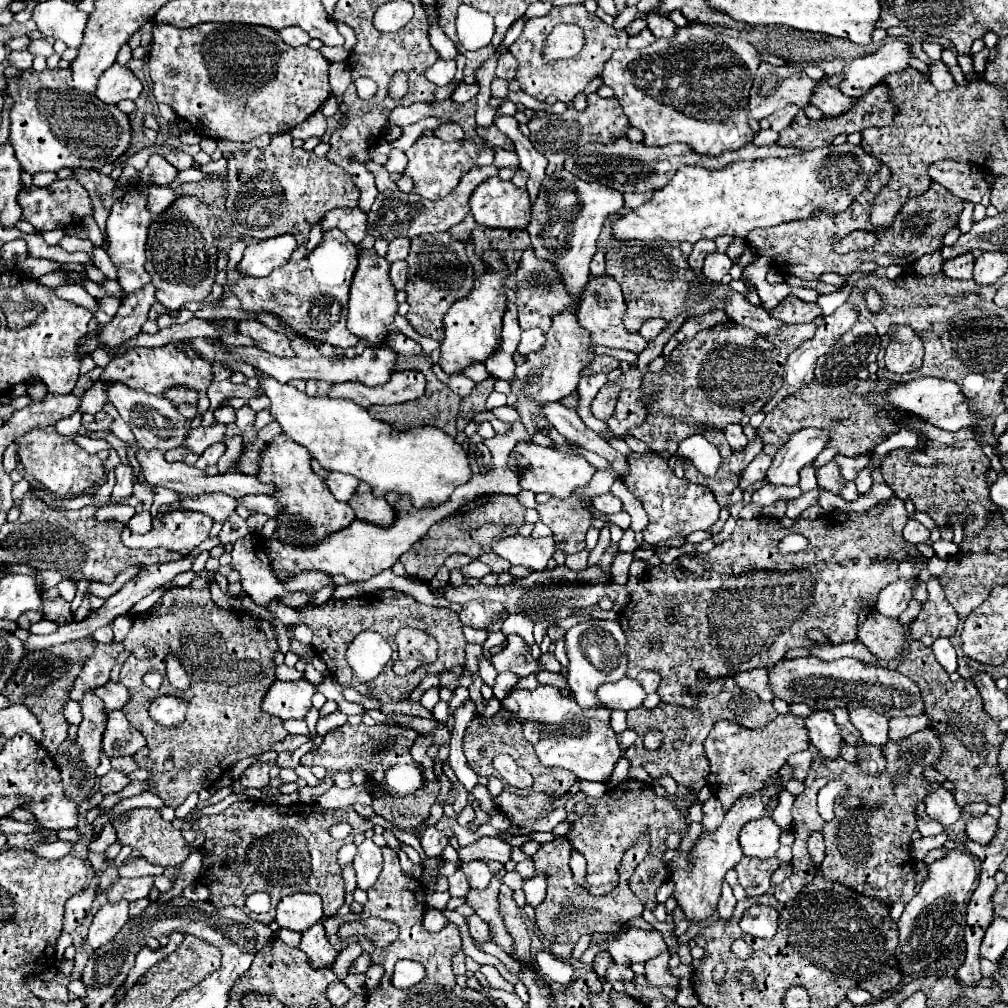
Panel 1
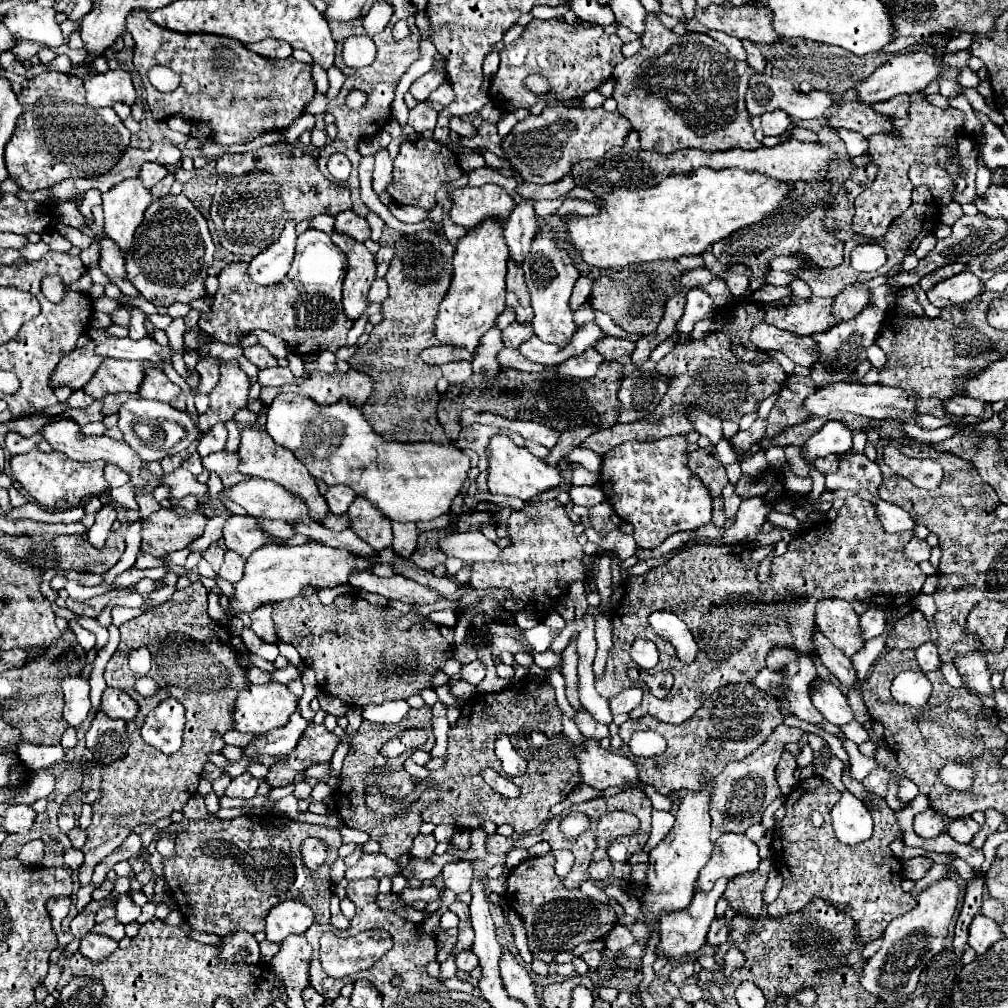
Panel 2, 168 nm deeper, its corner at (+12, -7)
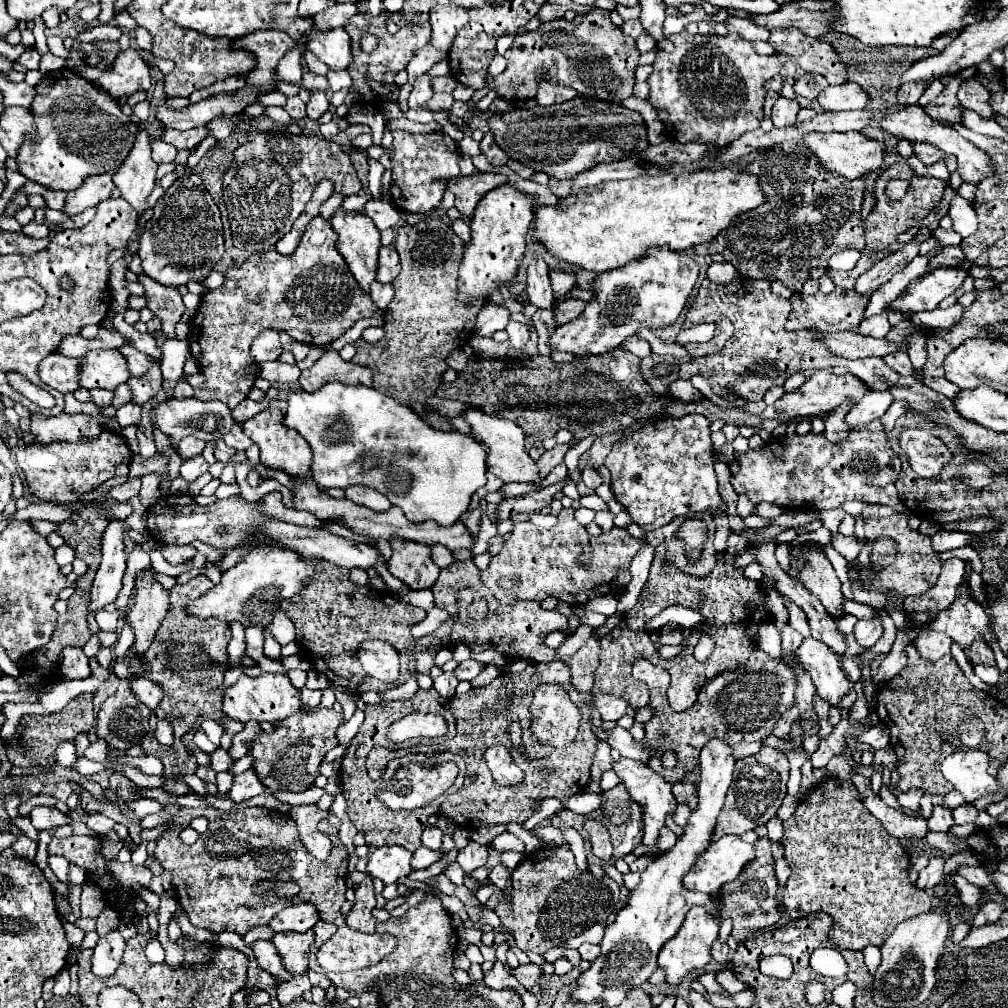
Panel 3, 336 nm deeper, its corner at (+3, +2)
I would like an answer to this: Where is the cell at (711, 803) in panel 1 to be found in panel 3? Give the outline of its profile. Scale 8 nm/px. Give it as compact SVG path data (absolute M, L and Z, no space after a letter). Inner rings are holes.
M715 738L703 746L699 754L701 780L697 784L697 792L699 792L697 810L691 812L691 820L683 828L683 834L677 836L675 846L669 848L667 852L657 854L657 858L641 872L641 882L629 894L627 906L617 914L617 920L605 930L605 938L601 942L601 956L591 964L589 970L585 970L579 976L577 980L579 986L577 990L573 990L575 1000L583 1000L583 1002L605 1000L607 1006L617 1006L631 988L641 986L655 972L657 952L669 938L677 934L691 906L701 904L707 910L713 910L711 896L685 890L683 876L693 868L697 858L701 858L701 854L705 854L705 850L713 842L715 820L721 812L727 788L733 780L731 778L733 764L735 760L731 756L731 750L723 740Z

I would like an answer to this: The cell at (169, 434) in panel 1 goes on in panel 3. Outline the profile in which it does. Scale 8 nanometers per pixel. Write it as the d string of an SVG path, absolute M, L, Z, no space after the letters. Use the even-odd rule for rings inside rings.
M195 396L183 400L167 398L163 402L157 402L153 406L153 422L165 436L173 440L173 444L183 440L185 436L195 436L199 440L219 440L235 424L235 420L231 418L231 410L223 402L203 402Z

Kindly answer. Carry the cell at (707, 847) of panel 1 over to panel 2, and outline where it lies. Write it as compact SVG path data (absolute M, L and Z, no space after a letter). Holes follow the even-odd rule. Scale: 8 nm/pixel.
M720 879L720 881L716 881L712 891L708 891L708 893L696 891L690 907L686 907L684 911L674 911L672 915L664 915L664 919L660 921L660 943L656 945L658 957L666 957L668 961L678 961L686 955L694 955L706 943L710 923L716 917L714 907L726 889L726 883L728 883L728 879Z

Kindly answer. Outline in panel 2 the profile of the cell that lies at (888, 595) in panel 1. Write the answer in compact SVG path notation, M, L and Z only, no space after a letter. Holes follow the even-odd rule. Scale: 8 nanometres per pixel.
M868 609L860 615L860 631L862 639L868 641L876 635L880 635L886 629L886 611L884 609Z

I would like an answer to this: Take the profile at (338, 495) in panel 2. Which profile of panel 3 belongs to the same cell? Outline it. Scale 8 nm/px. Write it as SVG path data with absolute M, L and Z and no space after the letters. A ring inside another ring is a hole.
M347 486L345 488L345 498L349 498L355 504L367 506L375 512L385 512L385 510L391 508L391 502L383 494L379 494L377 490L371 490L367 486Z

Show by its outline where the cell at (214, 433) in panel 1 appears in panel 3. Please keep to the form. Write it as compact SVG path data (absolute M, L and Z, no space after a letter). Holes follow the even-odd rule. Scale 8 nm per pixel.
M235 424L233 426L233 430L229 430L229 434L225 434L225 436L221 436L223 438L223 442L227 442L231 448L235 448L235 450L247 450L253 442L243 434L243 428L239 426L239 424Z

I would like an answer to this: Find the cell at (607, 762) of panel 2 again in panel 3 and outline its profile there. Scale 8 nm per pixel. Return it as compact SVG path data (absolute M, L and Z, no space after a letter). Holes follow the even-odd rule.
M619 758L619 762L613 762L613 770L621 778L621 782L627 786L627 792L631 794L631 798L637 804L641 804L641 808L643 808L643 824L645 824L643 844L653 846L657 836L659 836L659 828L667 820L667 814L673 814L675 806L677 806L677 800L673 798L673 792L671 792L671 784L661 774L651 770L649 766L641 766L639 762L633 762L631 758Z

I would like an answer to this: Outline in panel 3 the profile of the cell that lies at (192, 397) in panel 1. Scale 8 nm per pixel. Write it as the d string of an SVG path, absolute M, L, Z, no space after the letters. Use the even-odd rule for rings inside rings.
M121 346L119 348L121 350L121 354L125 354L125 358L127 358L127 362L129 362L129 372L131 372L131 376L143 376L143 374L147 374L147 368L153 364L153 362L157 362L157 358L153 358L153 356L149 356L149 354L143 354L143 352L139 352L135 346Z

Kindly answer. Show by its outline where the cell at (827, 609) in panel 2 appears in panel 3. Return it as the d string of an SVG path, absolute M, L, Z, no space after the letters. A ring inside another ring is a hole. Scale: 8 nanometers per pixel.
M811 550L811 552L805 552L805 568L799 576L801 584L811 592L815 594L823 608L833 616L833 618L843 618L845 612L843 612L843 602L845 602L845 596L841 592L841 582L831 566L831 562L827 560L827 556L823 552L817 552L817 550Z

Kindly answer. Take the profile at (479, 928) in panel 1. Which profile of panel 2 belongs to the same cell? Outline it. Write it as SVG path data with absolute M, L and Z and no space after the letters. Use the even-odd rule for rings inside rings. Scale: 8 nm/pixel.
M466 949L466 951L462 951L462 953L456 957L456 967L458 967L458 971L470 973L476 965L478 965L478 959L476 959L476 955L474 955L472 949Z

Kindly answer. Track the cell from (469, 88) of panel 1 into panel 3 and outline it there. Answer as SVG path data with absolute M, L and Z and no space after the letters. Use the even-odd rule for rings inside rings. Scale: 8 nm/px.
M437 76L433 78L433 90L435 92L453 92L457 88L457 82L451 76Z

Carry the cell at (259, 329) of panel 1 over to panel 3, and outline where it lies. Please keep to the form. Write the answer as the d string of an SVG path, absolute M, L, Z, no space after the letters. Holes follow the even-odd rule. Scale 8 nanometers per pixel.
M263 330L251 344L251 358L261 364L267 360L277 360L281 356L283 348L279 342L279 336L275 330Z

